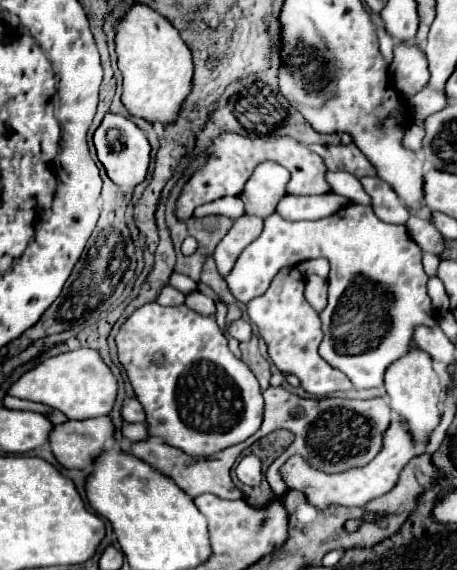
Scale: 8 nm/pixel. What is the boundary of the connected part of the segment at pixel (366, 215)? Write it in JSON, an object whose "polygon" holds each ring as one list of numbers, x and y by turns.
{"polygon":[[347,206,337,214,315,220,315,222,289,222,277,212,265,218,265,228,257,240,253,240,233,264,233,270,225,276,225,282,235,296,235,300,247,304,249,300,261,296,275,274,288,265,314,258,329,260,329,304,319,314,323,322,325,338,319,346,321,358,341,370,351,382,353,388,381,388,385,370,413,346,413,330,417,326,439,326,439,314,435,312,431,298,427,294,429,276,421,264,421,250,411,240,407,226,381,222,369,206]]}

